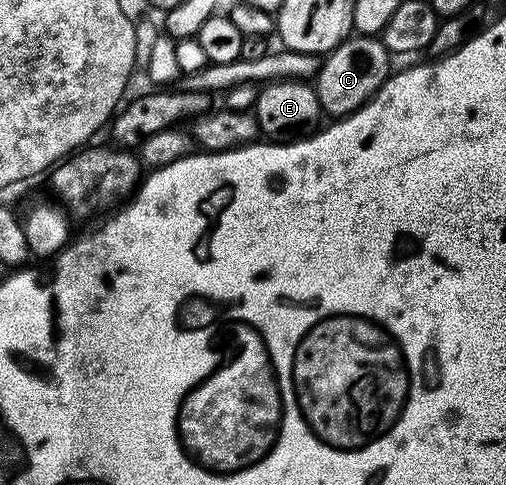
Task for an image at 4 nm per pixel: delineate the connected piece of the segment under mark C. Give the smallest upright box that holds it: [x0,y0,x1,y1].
[313,35,393,119]

